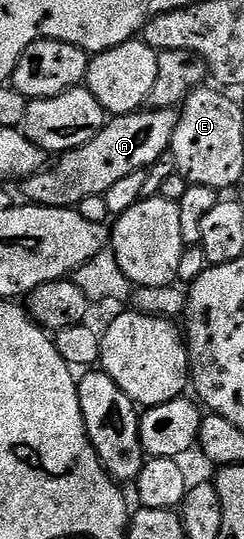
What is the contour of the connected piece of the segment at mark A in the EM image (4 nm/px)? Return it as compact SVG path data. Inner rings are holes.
M151 107L127 113L125 117L113 116L90 143L71 149L57 160L60 161L57 165L49 164L41 173L27 177L22 182L23 200L34 205L71 209L78 207L82 199L104 196L118 179L126 179L126 175L139 169L147 170L171 150L177 116L176 109Z

